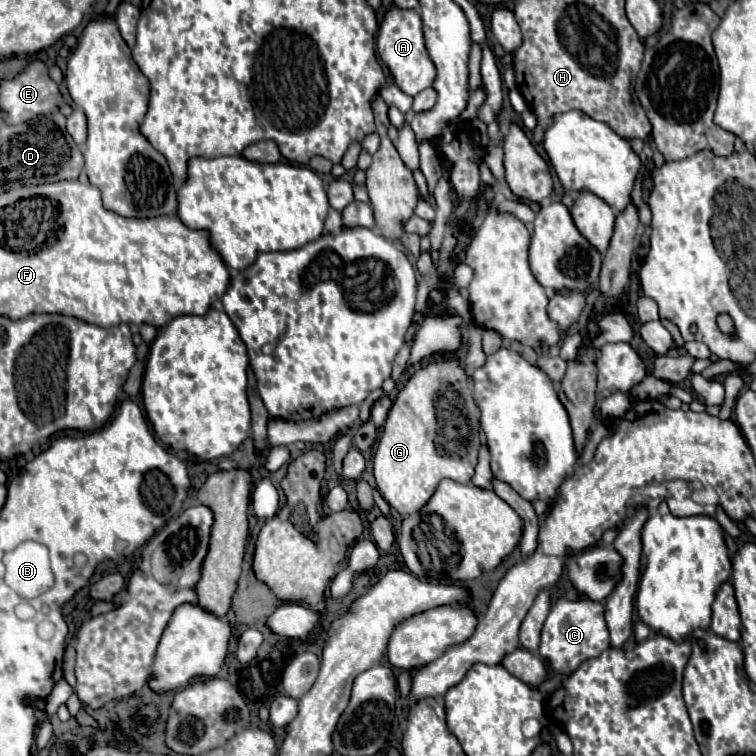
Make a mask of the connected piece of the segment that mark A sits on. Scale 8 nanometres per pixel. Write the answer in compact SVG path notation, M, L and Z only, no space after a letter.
M392 8L378 28L376 44L378 44L378 54L380 54L382 62L390 68L390 74L402 92L416 96L424 88L432 86L432 82L436 78L436 68L426 52L424 36L422 36L422 20L416 10Z

